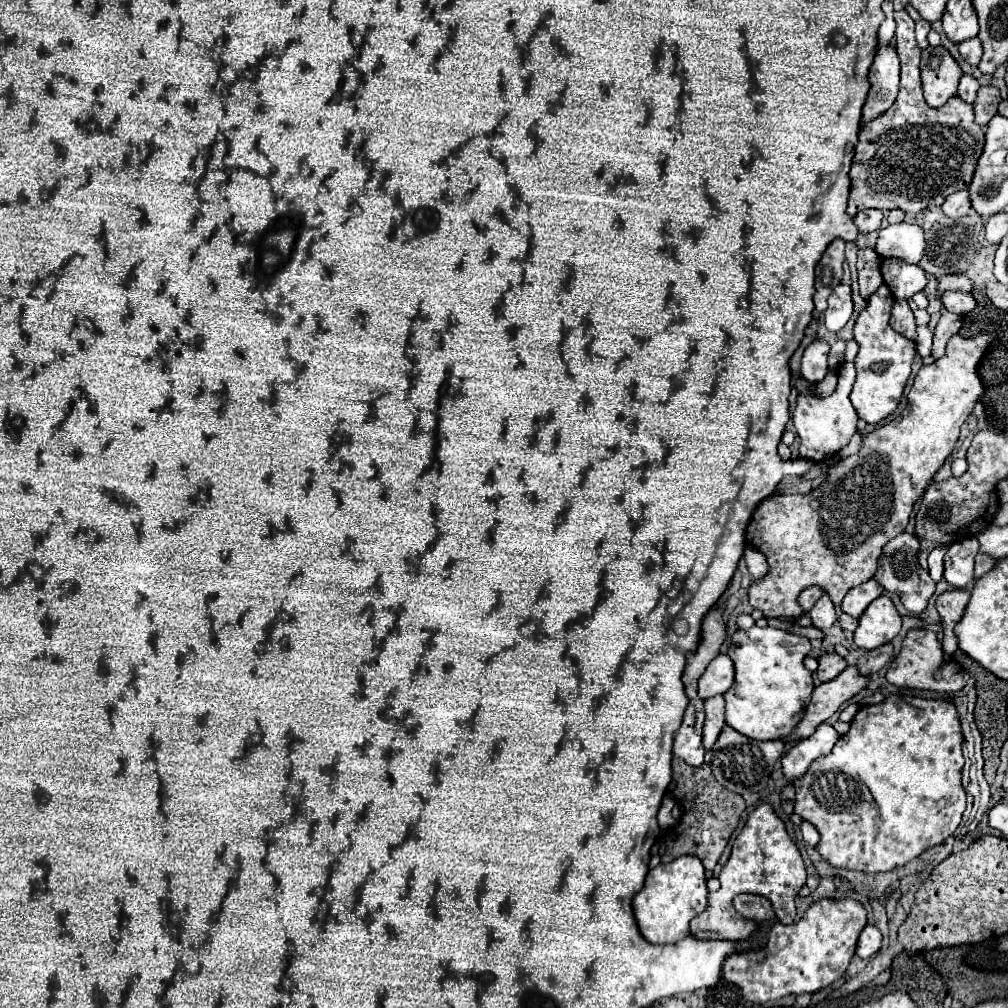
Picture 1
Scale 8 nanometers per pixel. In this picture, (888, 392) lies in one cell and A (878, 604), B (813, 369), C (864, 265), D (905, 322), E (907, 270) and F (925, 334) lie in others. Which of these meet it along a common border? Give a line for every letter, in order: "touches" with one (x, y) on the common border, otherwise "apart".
A: apart
B: apart
C: touches (875, 291)
D: touches (892, 328)
E: touches (889, 290)
F: touches (915, 346)

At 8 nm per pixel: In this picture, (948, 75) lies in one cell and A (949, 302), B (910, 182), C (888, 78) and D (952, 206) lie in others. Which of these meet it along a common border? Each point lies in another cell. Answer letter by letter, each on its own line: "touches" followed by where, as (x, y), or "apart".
A: apart
B: touches (922, 90)
C: apart
D: apart

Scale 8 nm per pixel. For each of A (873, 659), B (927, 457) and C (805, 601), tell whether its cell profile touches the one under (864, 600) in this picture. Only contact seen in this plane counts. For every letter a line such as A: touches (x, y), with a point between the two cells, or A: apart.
A: apart
B: touches (852, 588)
C: apart

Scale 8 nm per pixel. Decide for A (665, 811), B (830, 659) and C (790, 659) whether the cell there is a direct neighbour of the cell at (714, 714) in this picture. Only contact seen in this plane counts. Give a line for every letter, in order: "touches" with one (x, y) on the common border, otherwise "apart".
A: apart
B: apart
C: touches (724, 709)

